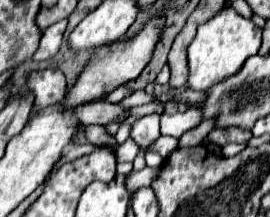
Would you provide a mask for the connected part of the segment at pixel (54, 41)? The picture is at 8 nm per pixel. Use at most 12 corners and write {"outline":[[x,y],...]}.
{"outline":[[68,21],[44,29],[34,61],[52,59],[62,45]]}

